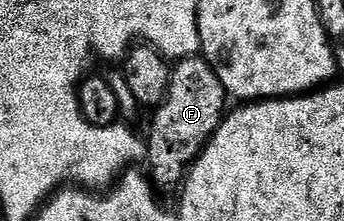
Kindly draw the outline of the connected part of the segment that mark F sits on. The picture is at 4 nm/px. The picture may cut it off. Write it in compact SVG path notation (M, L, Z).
M183 57L171 68L168 95L162 104L153 110L154 122L150 125L150 137L146 141L146 156L148 158L149 176L159 190L181 187L190 176L190 167L198 160L198 156L206 150L207 143L214 132L220 127L223 117L228 112L228 94L224 83L220 83L220 75L206 62L205 57Z

